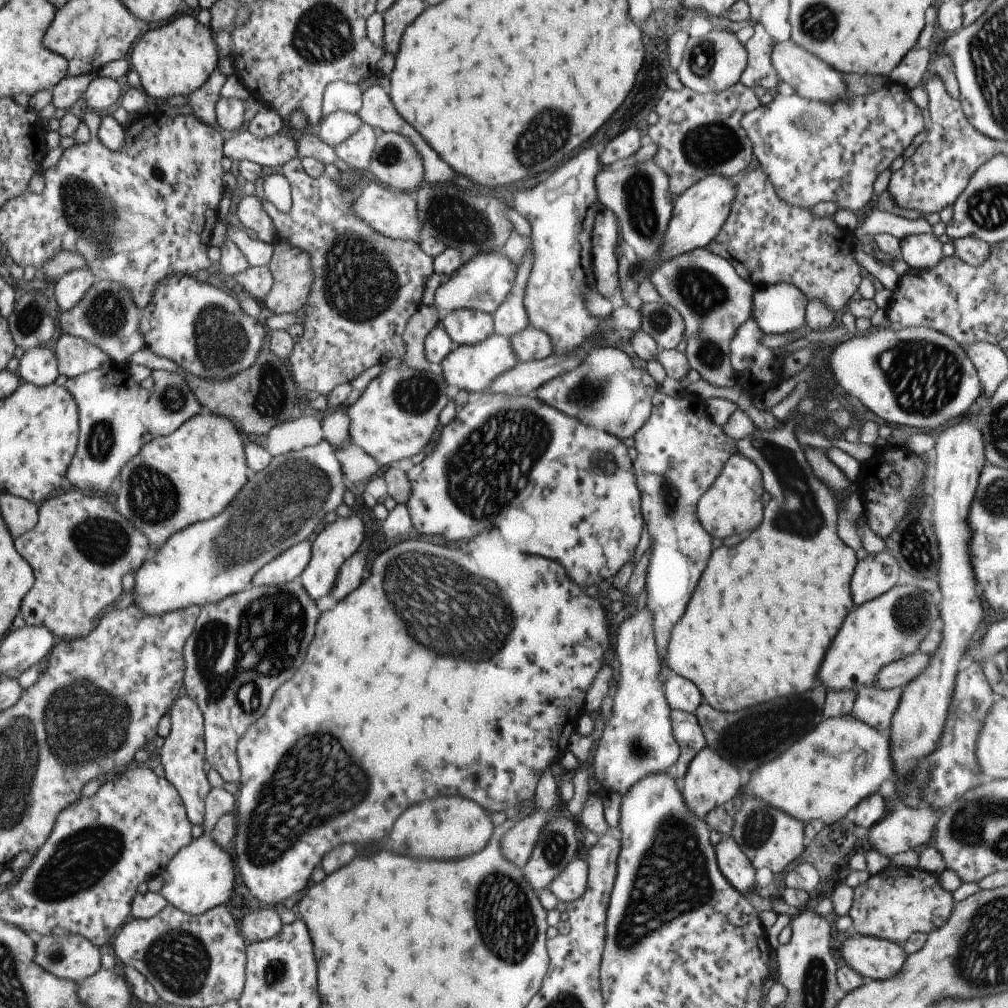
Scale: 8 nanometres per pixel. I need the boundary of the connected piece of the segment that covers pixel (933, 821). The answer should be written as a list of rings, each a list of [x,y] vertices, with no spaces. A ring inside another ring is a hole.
[[[899,804],[893,812],[888,812],[883,819],[869,828],[867,834],[869,848],[888,856],[889,859],[897,853],[920,850],[925,845],[931,844],[940,814],[941,810],[927,804],[920,804],[917,808]]]

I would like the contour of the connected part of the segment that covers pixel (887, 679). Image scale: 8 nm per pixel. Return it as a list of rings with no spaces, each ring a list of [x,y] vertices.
[[[917,650],[909,656],[886,664],[878,670],[872,685],[880,689],[901,689],[926,670],[931,657],[930,654]]]

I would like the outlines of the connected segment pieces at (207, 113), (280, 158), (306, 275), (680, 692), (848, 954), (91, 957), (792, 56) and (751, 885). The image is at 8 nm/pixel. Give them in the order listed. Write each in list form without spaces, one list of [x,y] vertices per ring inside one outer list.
[[[216,64],[216,67],[209,73],[205,82],[196,88],[188,96],[187,105],[191,110],[197,114],[202,123],[214,129],[219,129],[220,126],[216,121],[216,114],[214,113],[214,104],[219,99],[219,90],[225,84],[226,76],[221,71],[221,64]]]
[[[243,128],[233,132],[231,138],[223,140],[222,153],[231,161],[245,159],[260,167],[274,169],[298,157],[298,148],[296,140],[289,136],[273,135],[260,139]]]
[[[277,239],[271,242],[272,257],[268,262],[268,269],[272,276],[272,285],[269,292],[260,303],[275,314],[289,314],[296,312],[305,304],[313,282],[313,273],[310,265],[310,256],[303,249],[292,247],[287,241]]]
[[[671,671],[666,676],[662,691],[668,706],[678,711],[693,714],[697,706],[703,702],[701,693],[692,682]]]
[[[854,933],[835,952],[854,973],[874,981],[891,978],[899,972],[907,956],[896,942]]]
[[[81,935],[44,936],[36,944],[36,961],[59,978],[79,982],[101,968],[101,948]]]
[[[790,38],[773,44],[770,61],[773,65],[773,70],[777,73],[779,83],[785,82],[787,86],[794,90],[795,94],[803,98],[832,103],[847,94],[844,82],[841,80],[838,71],[827,66],[820,58],[795,44]]]
[[[723,836],[714,845],[714,853],[721,874],[737,892],[756,890],[755,869],[731,836]]]

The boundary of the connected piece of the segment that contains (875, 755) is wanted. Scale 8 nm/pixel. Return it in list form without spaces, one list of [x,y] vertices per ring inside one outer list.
[[[847,716],[823,719],[818,722],[799,742],[791,744],[777,758],[757,766],[749,773],[747,783],[740,788],[742,794],[779,808],[795,820],[807,822],[819,818],[823,824],[839,822],[849,816],[854,806],[866,796],[877,793],[883,780],[894,776],[890,759],[888,735],[882,735],[864,722]]]

